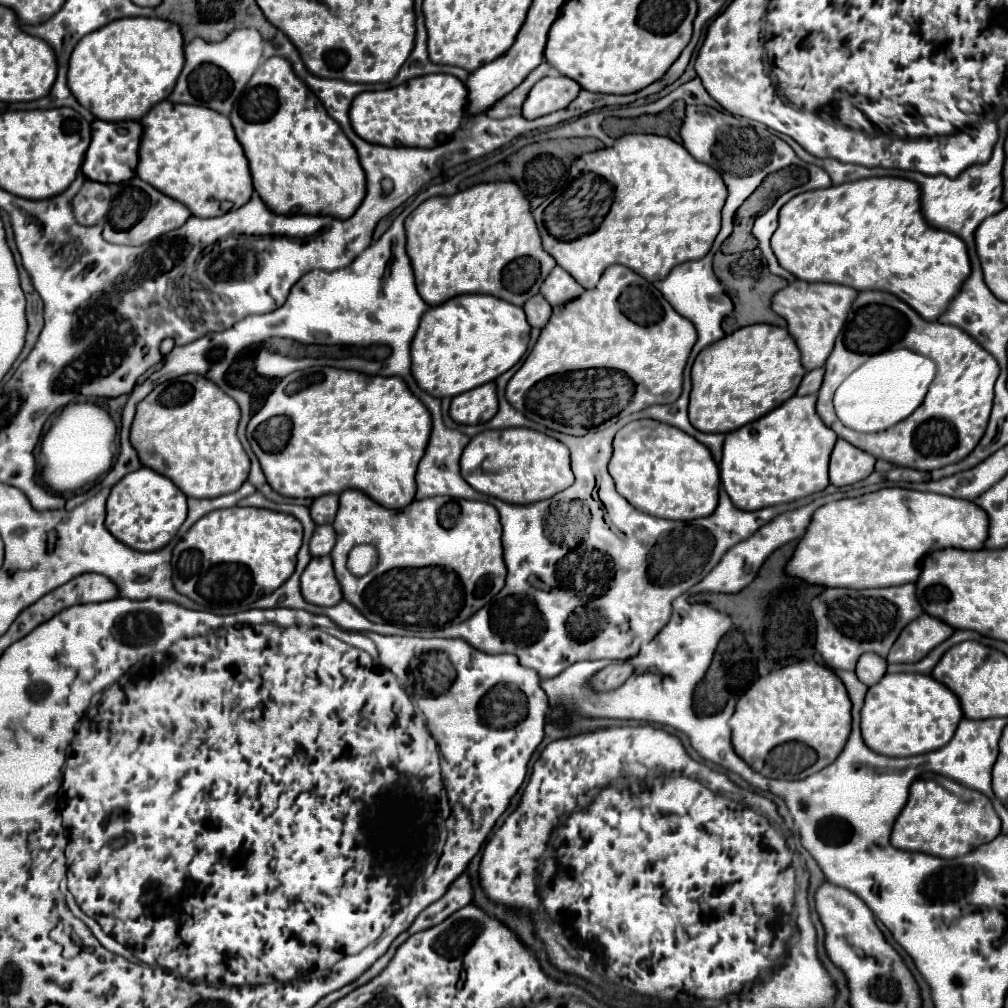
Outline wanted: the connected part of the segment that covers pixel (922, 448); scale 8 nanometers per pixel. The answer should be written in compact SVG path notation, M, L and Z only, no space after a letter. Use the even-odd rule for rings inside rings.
M860 292L852 310L854 318L844 334L844 340L838 340L824 364L826 374L822 388L818 390L816 404L818 416L824 420L824 424L852 446L896 466L932 472L966 458L984 436L988 424L994 398L994 382L1000 372L994 356L988 354L972 336L964 334L964 330L950 324L928 322L920 318L916 310L888 292ZM894 348L908 348L932 358L936 362L936 378L928 388L920 410L916 410L912 418L904 418L904 422L898 422L896 426L892 426L892 430L884 430L880 434L856 434L856 430L848 430L836 418L832 406L834 392L846 376L850 376L860 364L864 364L864 354L878 354Z

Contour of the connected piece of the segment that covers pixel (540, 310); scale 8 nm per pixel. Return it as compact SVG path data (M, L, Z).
M534 294L532 298L528 298L528 302L524 304L524 312L526 312L526 318L530 322L530 326L536 326L536 328L542 328L548 318L550 318L550 304L546 302L546 298L542 294Z

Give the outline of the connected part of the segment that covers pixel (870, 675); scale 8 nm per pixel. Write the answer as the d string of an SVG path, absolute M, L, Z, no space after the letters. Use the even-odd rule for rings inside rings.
M862 654L856 666L856 674L858 678L866 684L866 686L874 686L876 682L880 682L880 678L886 674L886 660L878 654Z

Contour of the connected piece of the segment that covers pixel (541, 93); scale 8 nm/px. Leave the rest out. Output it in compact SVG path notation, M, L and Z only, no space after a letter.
M546 76L540 82L534 84L530 90L524 106L522 116L524 118L540 118L544 114L556 112L566 108L580 92L580 84L576 80L570 80L566 76Z

